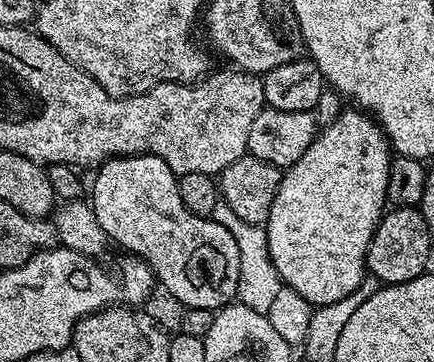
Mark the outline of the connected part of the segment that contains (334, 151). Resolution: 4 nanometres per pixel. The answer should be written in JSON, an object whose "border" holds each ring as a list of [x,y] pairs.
{"border":[[[359,108],[341,109],[340,115],[317,133],[300,159],[281,173],[274,204],[266,223],[268,251],[285,287],[293,289],[313,308],[350,296],[366,275],[366,252],[376,226],[386,213],[390,164],[394,151],[379,122]]]}

